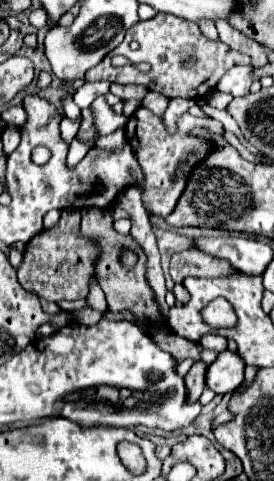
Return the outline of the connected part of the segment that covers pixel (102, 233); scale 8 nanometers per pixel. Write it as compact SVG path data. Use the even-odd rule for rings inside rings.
M83 208L83 220L81 220L81 232L83 236L95 240L97 248L99 248L99 258L95 262L95 276L97 276L97 282L101 286L101 290L105 292L105 298L107 298L107 306L111 312L123 312L123 310L129 310L133 316L135 316L135 322L137 324L145 324L149 330L147 334L155 334L155 344L169 352L175 360L175 364L183 362L185 358L191 358L193 362L199 362L201 360L201 346L197 346L195 342L189 342L189 340L183 340L181 336L177 336L175 332L171 332L171 328L167 326L161 310L159 310L159 304L155 300L155 292L153 288L149 286L147 282L147 256L143 252L143 248L140 248L137 242L132 238L130 234L119 234L115 228L113 228L113 216L111 216L111 210L109 208ZM123 248L131 248L134 250L139 260L137 260L137 266L135 268L125 268L121 262L119 262L119 256Z

